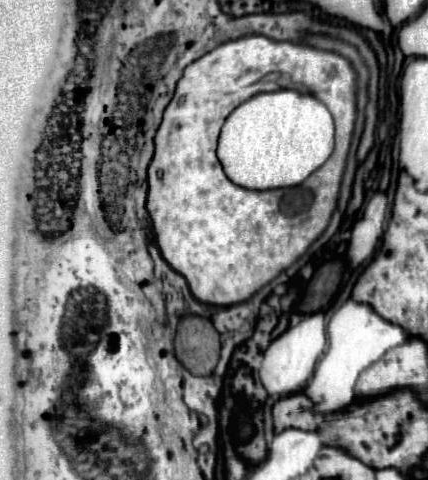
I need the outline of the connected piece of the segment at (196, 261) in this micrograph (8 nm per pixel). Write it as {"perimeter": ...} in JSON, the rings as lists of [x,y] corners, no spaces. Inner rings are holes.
{"perimeter":[[[244,35],[240,39],[226,41],[192,61],[176,85],[176,93],[164,111],[162,125],[156,133],[156,153],[148,167],[148,203],[156,243],[162,257],[178,271],[190,285],[192,295],[210,305],[228,307],[250,299],[260,287],[270,283],[276,275],[288,269],[306,249],[324,233],[328,221],[336,209],[340,181],[346,167],[346,157],[352,141],[352,131],[356,123],[356,71],[350,61],[334,51],[322,51],[304,43],[274,41],[264,35]],[[276,89],[296,89],[300,93],[310,93],[320,99],[334,117],[336,123],[336,149],[330,159],[314,171],[302,185],[294,191],[270,189],[270,191],[250,191],[234,185],[216,157],[218,133],[224,119],[246,99]]]}

